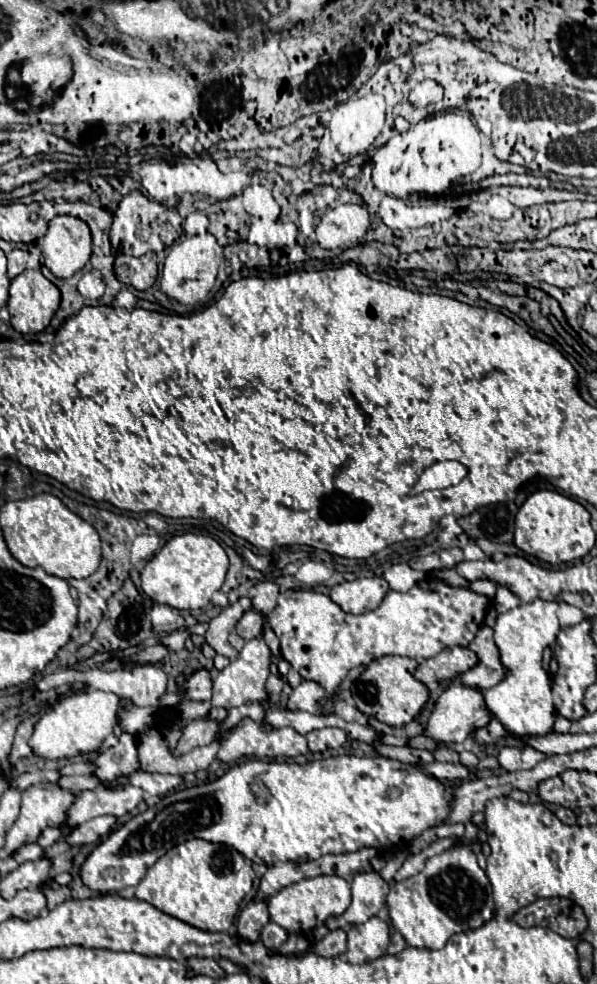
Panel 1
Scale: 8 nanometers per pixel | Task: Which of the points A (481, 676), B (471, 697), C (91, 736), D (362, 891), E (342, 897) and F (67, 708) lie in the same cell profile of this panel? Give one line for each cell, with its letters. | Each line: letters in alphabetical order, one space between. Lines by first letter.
A
B
C F
D
E

